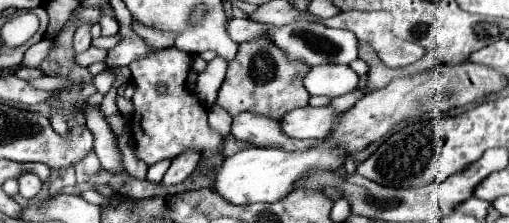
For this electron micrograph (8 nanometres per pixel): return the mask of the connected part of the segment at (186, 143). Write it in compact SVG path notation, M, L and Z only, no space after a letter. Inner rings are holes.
M177 48L155 50L149 56L129 64L137 90L133 94L135 114L131 118L131 134L135 138L137 158L147 164L155 164L163 158L175 158L181 152L193 148L199 152L217 150L221 136L209 126L207 112L195 94L187 92L185 80L191 70L191 56ZM163 84L165 92L159 94L157 86Z

